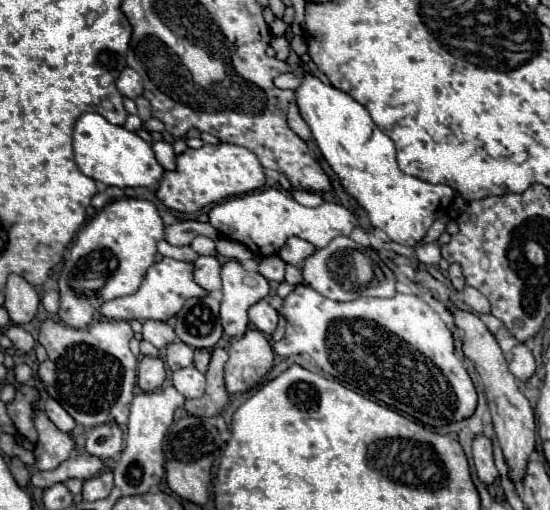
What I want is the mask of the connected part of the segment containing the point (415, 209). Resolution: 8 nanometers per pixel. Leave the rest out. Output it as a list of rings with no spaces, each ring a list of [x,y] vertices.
[[[305,74],[301,80],[301,86],[295,90],[295,96],[297,96],[297,106],[301,112],[301,118],[309,124],[311,134],[313,134],[323,158],[327,160],[331,170],[337,174],[343,190],[349,196],[353,196],[359,206],[363,206],[367,210],[371,224],[375,228],[383,230],[389,240],[405,244],[405,246],[415,246],[425,236],[427,228],[439,216],[443,216],[447,212],[447,208],[453,200],[453,194],[455,194],[453,188],[449,188],[447,184],[429,184],[425,180],[419,180],[415,176],[401,172],[397,166],[397,160],[395,160],[393,140],[373,124],[367,108],[363,104],[359,104],[357,100],[353,100],[347,92],[321,82],[313,74]]]

